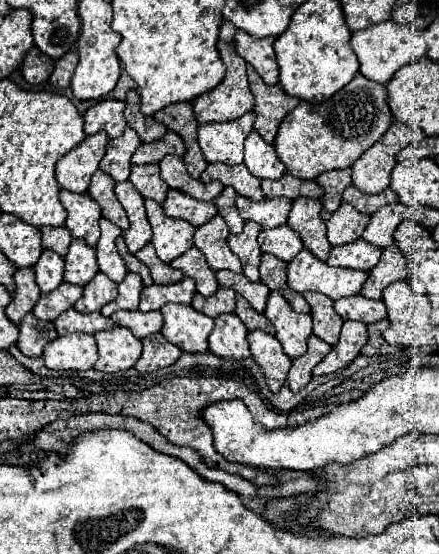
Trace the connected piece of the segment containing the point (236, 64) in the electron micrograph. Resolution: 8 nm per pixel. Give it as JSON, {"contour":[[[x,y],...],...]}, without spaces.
{"contour":[[[223,22],[221,24],[221,32],[219,32],[219,42],[217,42],[217,50],[221,54],[221,60],[227,66],[227,74],[223,78],[223,82],[213,88],[207,94],[201,94],[195,102],[193,102],[193,110],[195,110],[195,118],[199,124],[207,124],[207,122],[227,122],[233,118],[243,116],[245,112],[253,110],[253,94],[249,90],[249,82],[247,82],[247,74],[245,74],[245,60],[233,50],[233,36],[235,36],[235,26],[231,22]]]}

